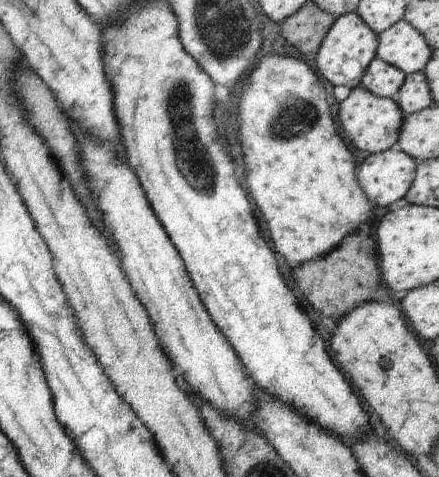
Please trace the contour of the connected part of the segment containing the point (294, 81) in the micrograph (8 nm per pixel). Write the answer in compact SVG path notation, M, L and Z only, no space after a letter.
M275 53L265 54L257 62L257 65L247 73L247 83L243 85L243 95L241 95L241 101L235 109L234 123L236 129L236 140L240 144L237 148L241 148L242 156L237 160L242 164L243 176L242 181L246 183L247 191L251 191L251 197L253 197L253 203L257 205L257 209L261 211L263 219L267 224L269 230L269 239L275 247L275 251L284 255L286 259L291 261L291 265L295 266L295 263L303 263L308 259L317 258L320 255L326 254L329 250L332 250L347 234L353 233L357 229L363 229L368 224L371 218L371 209L373 203L365 195L363 189L359 185L356 178L357 166L351 151L347 148L347 145L343 142L343 139L337 133L337 127L333 123L331 118L331 107L327 102L327 93L323 84L320 82L320 77L317 77L315 72L311 68L307 67L303 61L295 57L288 57L281 55L275 55Z

